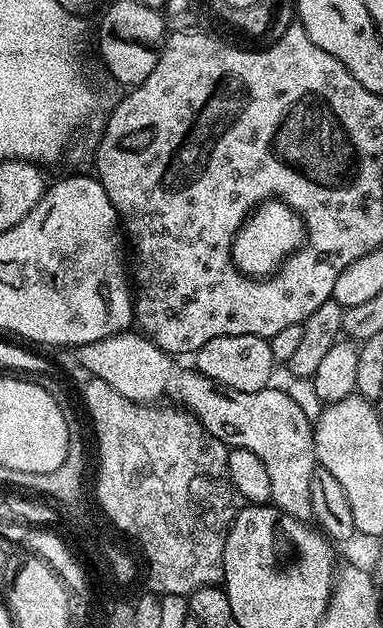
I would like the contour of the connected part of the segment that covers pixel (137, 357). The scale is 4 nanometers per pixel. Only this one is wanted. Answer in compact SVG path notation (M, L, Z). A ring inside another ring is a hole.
M131 333L93 340L93 344L78 347L73 355L76 361L89 368L93 378L100 378L121 392L121 396L144 404L170 400L182 409L191 411L199 423L224 446L253 452L253 456L265 464L265 472L269 472L271 502L280 515L310 519L309 480L317 469L313 422L301 412L301 408L297 408L297 402L288 396L286 389L268 388L257 392L224 390L198 370L178 366L172 355L165 353L142 333Z

